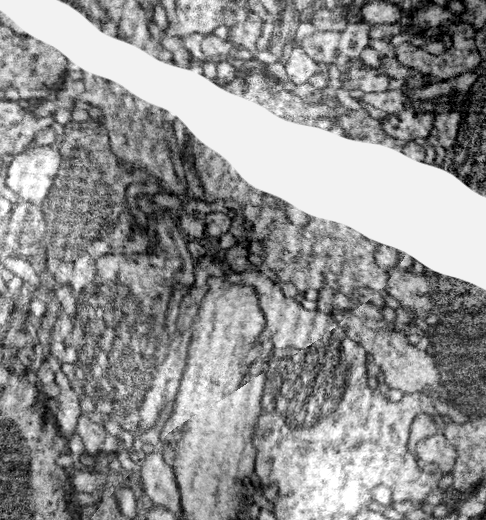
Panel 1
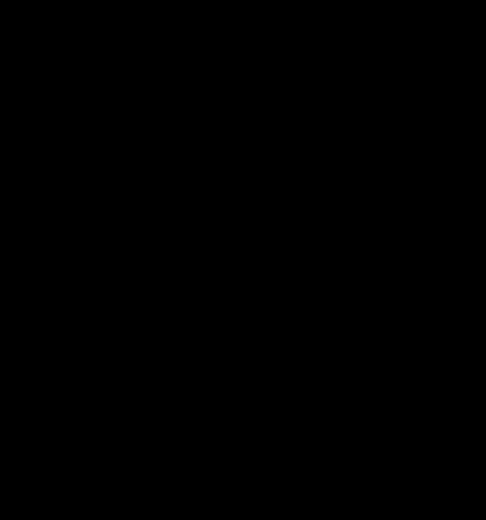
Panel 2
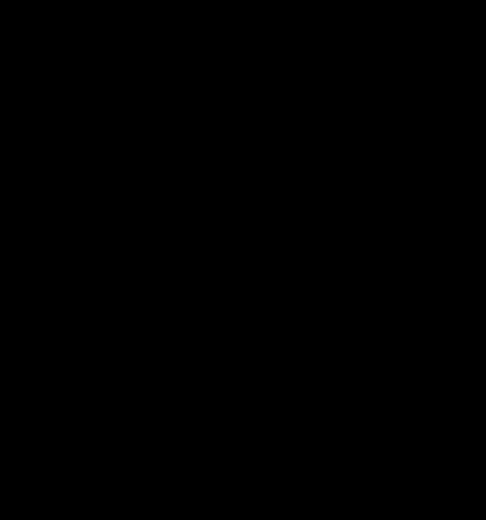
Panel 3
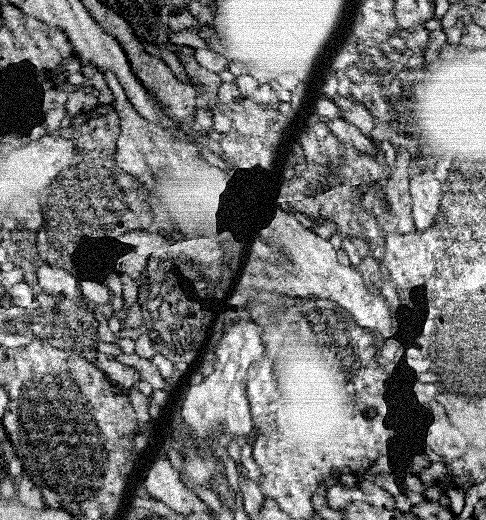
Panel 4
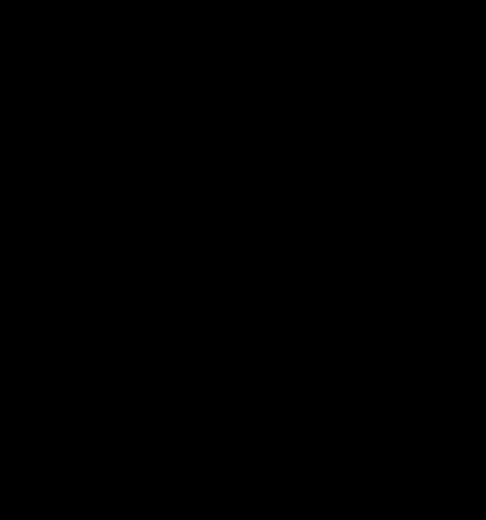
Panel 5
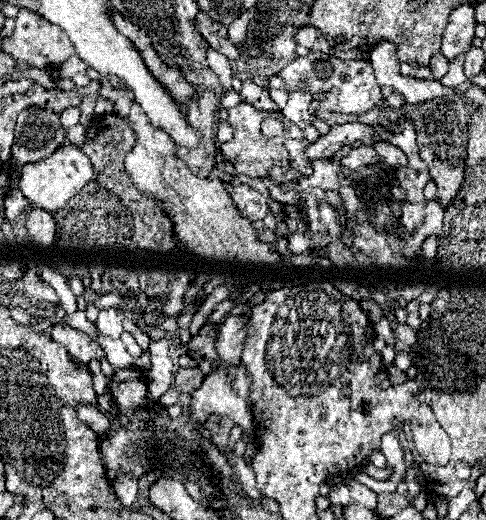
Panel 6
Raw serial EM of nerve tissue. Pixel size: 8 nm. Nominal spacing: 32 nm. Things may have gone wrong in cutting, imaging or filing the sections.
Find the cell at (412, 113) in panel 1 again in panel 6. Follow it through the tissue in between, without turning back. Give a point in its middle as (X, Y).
(390, 156)

